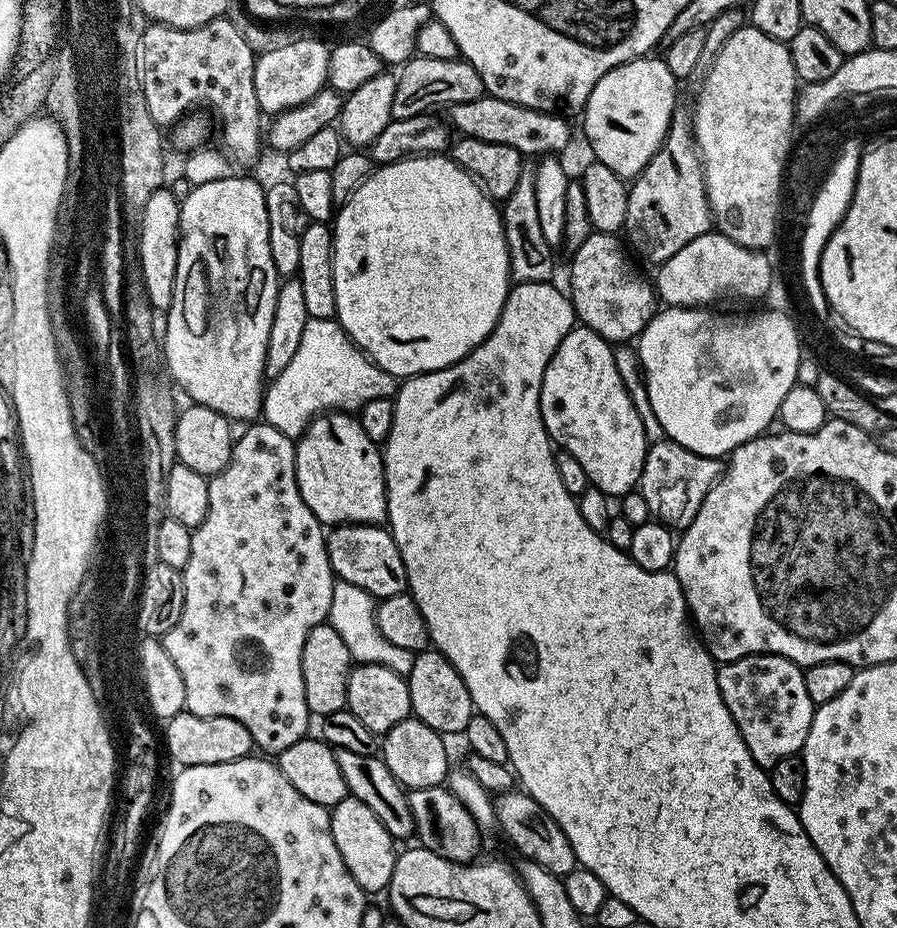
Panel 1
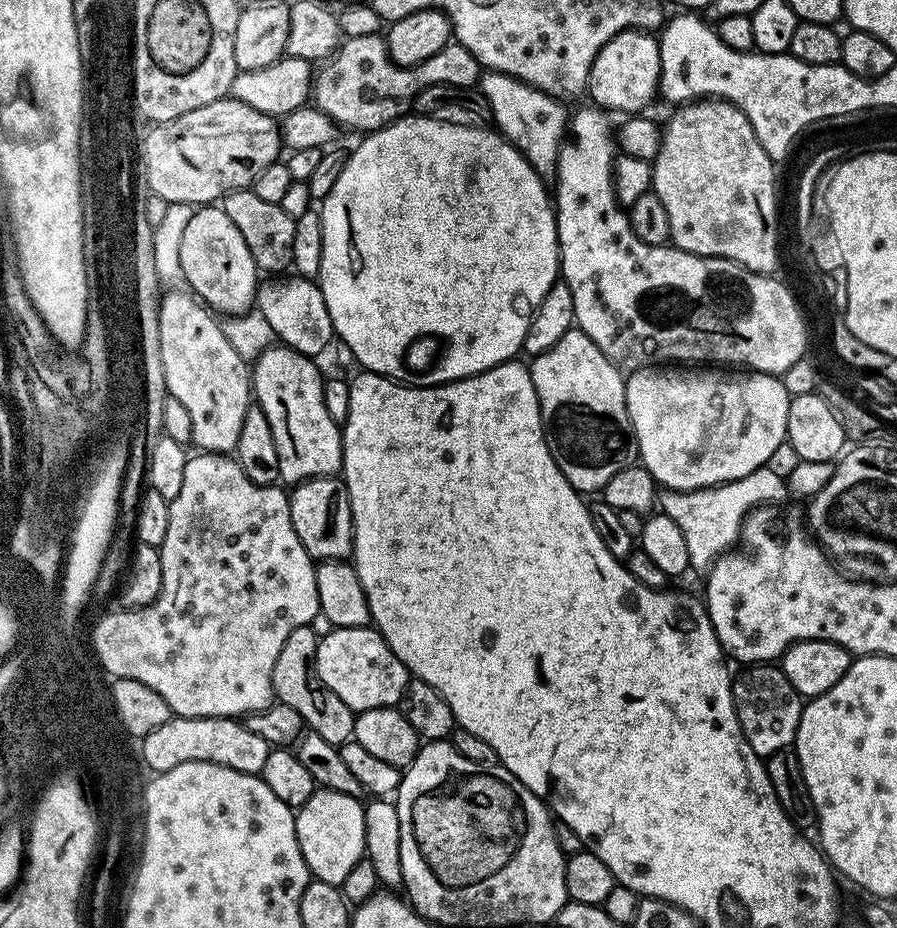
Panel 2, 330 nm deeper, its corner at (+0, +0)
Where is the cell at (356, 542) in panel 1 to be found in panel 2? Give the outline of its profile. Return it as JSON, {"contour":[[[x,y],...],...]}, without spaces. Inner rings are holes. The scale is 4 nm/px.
{"contour":[[[313,476],[310,480],[301,480],[291,489],[288,501],[294,534],[298,534],[298,542],[306,546],[313,561],[348,560],[351,557],[352,511],[343,479],[336,476]]]}

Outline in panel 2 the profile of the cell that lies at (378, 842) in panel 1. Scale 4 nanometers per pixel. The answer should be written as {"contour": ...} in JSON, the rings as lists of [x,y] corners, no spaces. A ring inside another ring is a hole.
{"contour":[[[317,787],[304,805],[295,809],[295,813],[298,846],[302,850],[302,858],[306,858],[309,873],[317,880],[339,886],[352,867],[365,859],[364,804],[350,794],[338,794],[338,790]]]}

